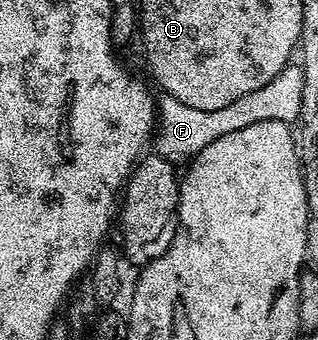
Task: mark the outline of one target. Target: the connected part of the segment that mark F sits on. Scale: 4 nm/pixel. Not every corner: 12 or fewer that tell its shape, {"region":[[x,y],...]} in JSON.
{"region":[[287,66],[220,110],[156,100],[156,152],[182,166],[208,142],[301,114],[302,70]]}

